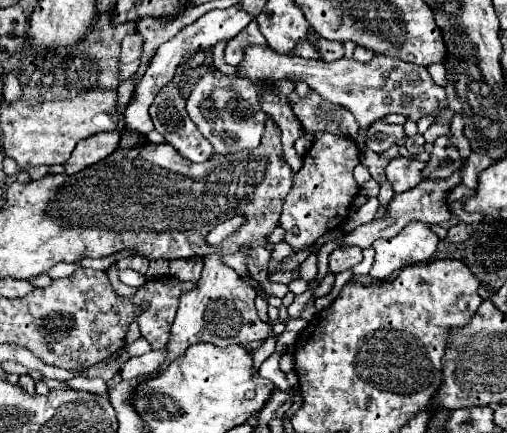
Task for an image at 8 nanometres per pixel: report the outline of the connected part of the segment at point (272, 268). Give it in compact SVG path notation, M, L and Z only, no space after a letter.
M281 241L281 243L273 245L273 247L271 247L271 261L269 261L269 267L267 267L269 275L273 275L273 273L277 271L277 267L279 267L279 261L281 261L281 259L291 257L291 255L293 255L293 249L291 249L285 241Z

